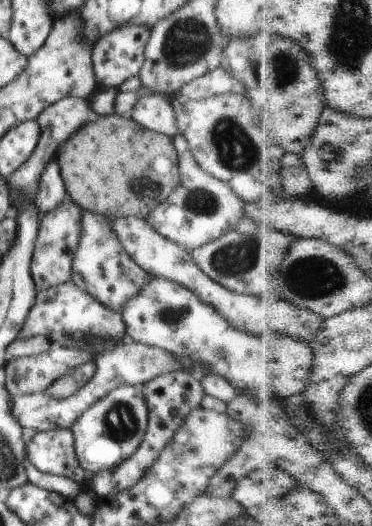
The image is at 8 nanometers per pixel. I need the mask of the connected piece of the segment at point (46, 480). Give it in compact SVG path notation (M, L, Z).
M28 453L24 455L24 465L28 473L29 481L40 488L44 488L46 491L50 491L50 493L59 493L62 497L68 497L70 501L74 501L82 491L80 484L76 483L76 481L72 481L72 479L44 473L36 469L36 467L30 463Z

